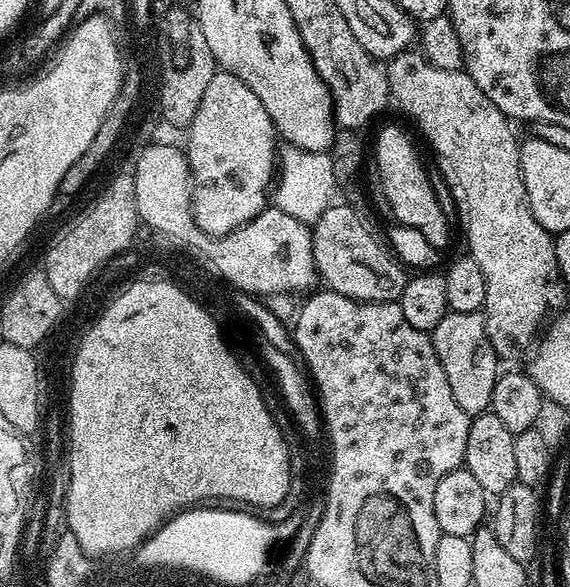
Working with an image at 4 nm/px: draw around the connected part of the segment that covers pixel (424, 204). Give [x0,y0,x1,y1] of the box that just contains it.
[376,126,448,252]

